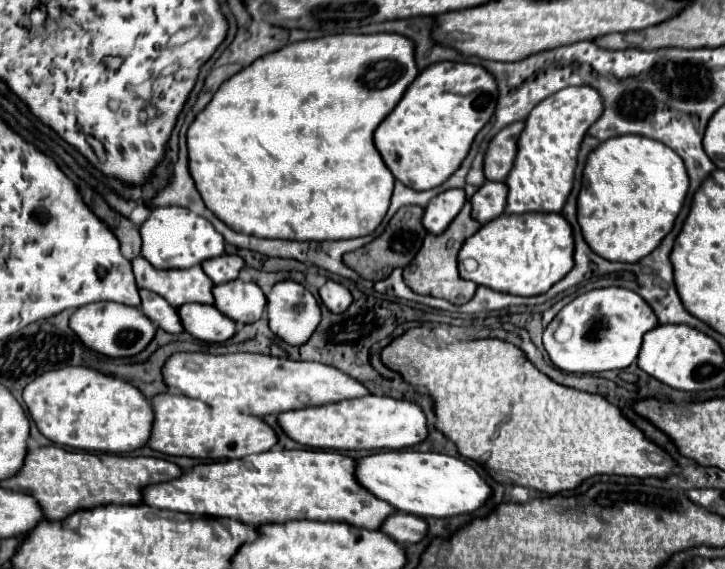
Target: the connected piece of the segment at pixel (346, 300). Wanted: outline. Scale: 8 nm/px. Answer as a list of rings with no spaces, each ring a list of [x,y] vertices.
[[[328,280],[322,288],[320,288],[320,298],[324,302],[324,306],[334,312],[334,314],[342,314],[348,310],[348,306],[352,304],[352,294],[346,286]]]

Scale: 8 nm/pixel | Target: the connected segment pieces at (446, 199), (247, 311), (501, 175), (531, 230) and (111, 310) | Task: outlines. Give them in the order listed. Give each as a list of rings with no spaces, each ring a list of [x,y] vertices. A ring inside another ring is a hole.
[[[462,188],[446,190],[430,200],[426,214],[424,214],[424,226],[430,234],[442,234],[446,226],[456,218],[456,214],[462,210],[466,202],[466,194]]]
[[[232,280],[226,284],[214,286],[214,306],[232,318],[234,322],[250,324],[262,318],[264,306],[266,306],[266,296],[260,290],[258,284],[254,282],[242,282],[242,280]]]
[[[514,122],[502,128],[488,144],[488,152],[484,158],[484,174],[488,180],[506,182],[508,172],[514,166],[516,158],[516,142],[524,130],[524,122]]]
[[[502,214],[492,222],[486,222],[474,236],[470,236],[458,254],[459,274],[466,280],[472,280],[482,286],[490,286],[498,292],[508,292],[516,296],[536,296],[558,280],[562,280],[574,266],[574,238],[572,228],[562,214]]]
[[[92,302],[76,308],[70,316],[70,328],[76,332],[76,336],[80,336],[84,346],[110,358],[128,358],[140,354],[156,334],[156,328],[152,330],[152,322],[146,318],[140,307],[118,302]]]

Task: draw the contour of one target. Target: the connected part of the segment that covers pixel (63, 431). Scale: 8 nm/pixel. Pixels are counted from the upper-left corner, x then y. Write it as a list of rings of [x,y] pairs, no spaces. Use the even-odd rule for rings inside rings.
[[[66,366],[40,374],[24,388],[24,402],[36,428],[60,446],[86,452],[126,454],[146,446],[152,436],[152,402],[130,382],[86,366]]]

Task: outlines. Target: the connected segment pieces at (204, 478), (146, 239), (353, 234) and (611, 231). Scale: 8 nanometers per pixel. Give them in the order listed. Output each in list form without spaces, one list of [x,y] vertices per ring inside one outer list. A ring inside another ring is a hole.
[[[268,450],[262,454],[250,454],[242,460],[222,460],[212,464],[200,464],[184,472],[180,478],[164,484],[144,488],[144,502],[164,510],[188,512],[198,516],[222,516],[240,520],[250,526],[282,524],[290,520],[316,520],[316,522],[346,522],[350,526],[380,530],[382,522],[394,512],[388,502],[374,498],[364,486],[356,482],[356,460],[328,450]]]
[[[178,206],[154,208],[152,214],[146,218],[146,222],[140,226],[140,238],[142,238],[140,256],[146,258],[158,270],[170,270],[170,268],[184,270],[208,258],[224,254],[222,234],[216,232],[216,228],[206,218]]]
[[[334,34],[324,36],[316,40],[302,40],[284,46],[282,50],[274,54],[266,54],[228,78],[204,112],[196,116],[192,126],[188,128],[188,158],[190,158],[190,174],[196,182],[196,188],[206,204],[208,210],[212,210],[224,224],[228,224],[232,230],[238,230],[242,234],[258,236],[258,238],[286,238],[286,240],[346,240],[346,238],[358,238],[372,234],[382,218],[388,212],[390,196],[394,190],[394,176],[386,168],[380,152],[376,150],[372,142],[372,134],[378,128],[378,124],[394,110],[394,106],[404,96],[406,88],[412,84],[412,80],[418,76],[418,68],[414,62],[414,42],[410,42],[406,36],[400,34]]]
[[[614,136],[590,152],[578,194],[578,224],[588,246],[614,262],[638,262],[672,230],[688,192],[682,158],[646,136]]]

